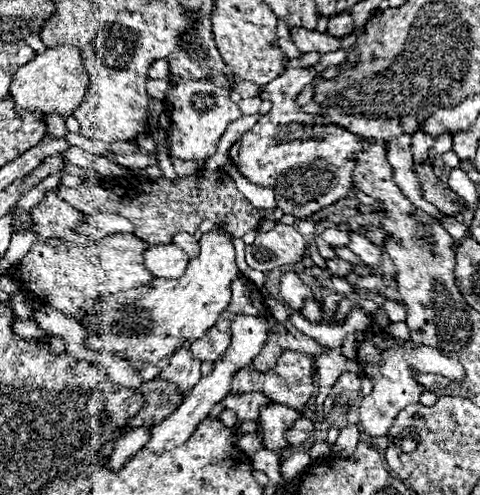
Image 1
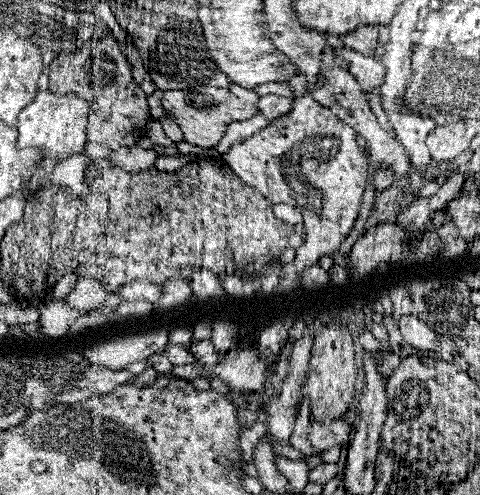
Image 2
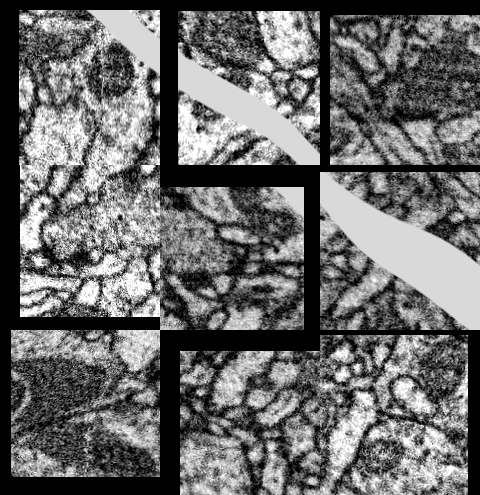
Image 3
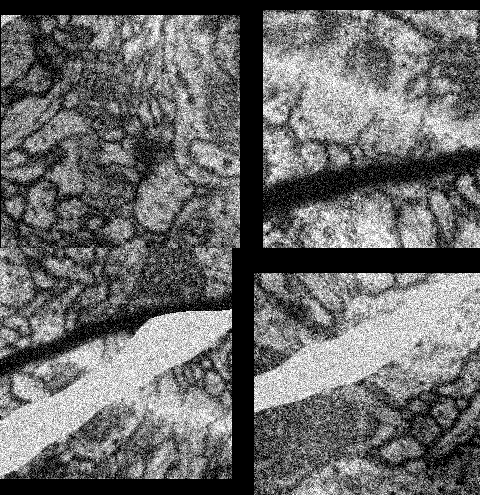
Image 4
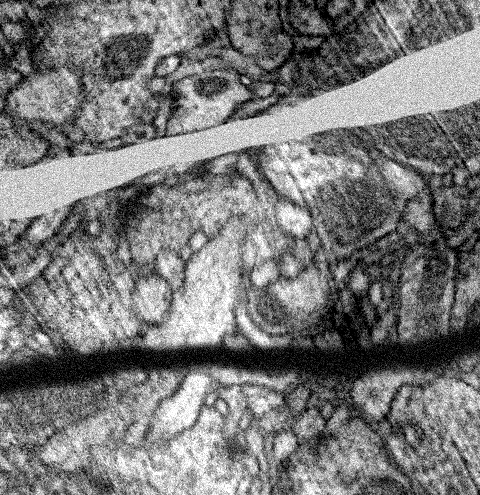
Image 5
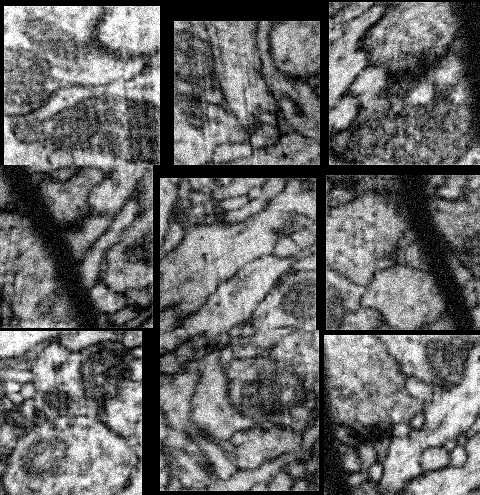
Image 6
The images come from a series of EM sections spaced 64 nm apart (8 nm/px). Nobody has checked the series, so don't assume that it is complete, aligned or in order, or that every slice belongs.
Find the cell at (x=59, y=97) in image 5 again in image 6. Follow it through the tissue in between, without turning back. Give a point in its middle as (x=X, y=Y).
(x=406, y=298)

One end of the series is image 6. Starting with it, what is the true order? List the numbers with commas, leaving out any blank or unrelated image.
6, 2, 3, 4, 1, 5

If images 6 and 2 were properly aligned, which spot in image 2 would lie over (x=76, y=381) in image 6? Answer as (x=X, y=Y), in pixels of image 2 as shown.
(x=429, y=318)

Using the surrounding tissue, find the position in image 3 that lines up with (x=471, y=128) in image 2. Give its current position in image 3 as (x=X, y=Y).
(x=476, y=119)

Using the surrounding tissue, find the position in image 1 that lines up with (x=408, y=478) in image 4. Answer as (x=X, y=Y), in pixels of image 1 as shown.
(x=138, y=463)

